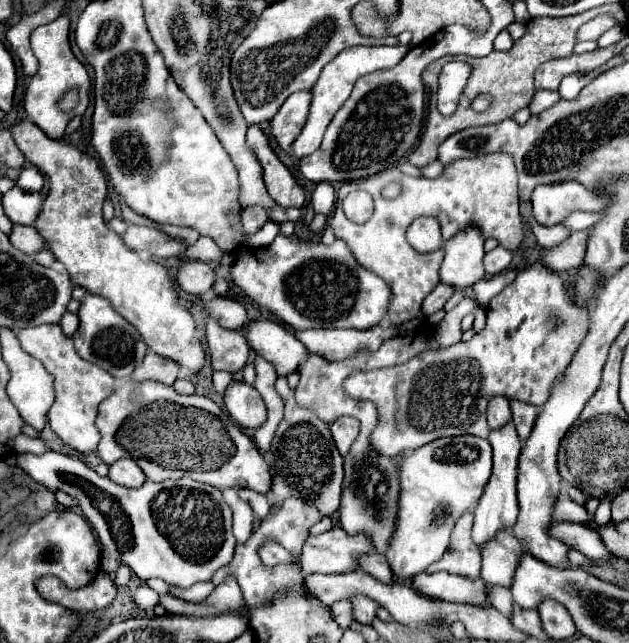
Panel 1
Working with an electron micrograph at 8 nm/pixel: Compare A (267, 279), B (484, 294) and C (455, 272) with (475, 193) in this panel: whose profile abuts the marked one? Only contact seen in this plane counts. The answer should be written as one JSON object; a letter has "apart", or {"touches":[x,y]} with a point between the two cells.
{"A":{"touches":[370,271]},"B":"apart","C":{"touches":[466,226]}}

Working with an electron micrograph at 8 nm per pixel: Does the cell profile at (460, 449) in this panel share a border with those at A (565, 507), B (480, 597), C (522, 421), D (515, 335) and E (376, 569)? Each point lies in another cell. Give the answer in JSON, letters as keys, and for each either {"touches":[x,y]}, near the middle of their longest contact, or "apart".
{"A":"apart","B":{"touches":[417,574]},"C":"apart","D":{"touches":[445,437]},"E":{"touches":[389,566]}}

